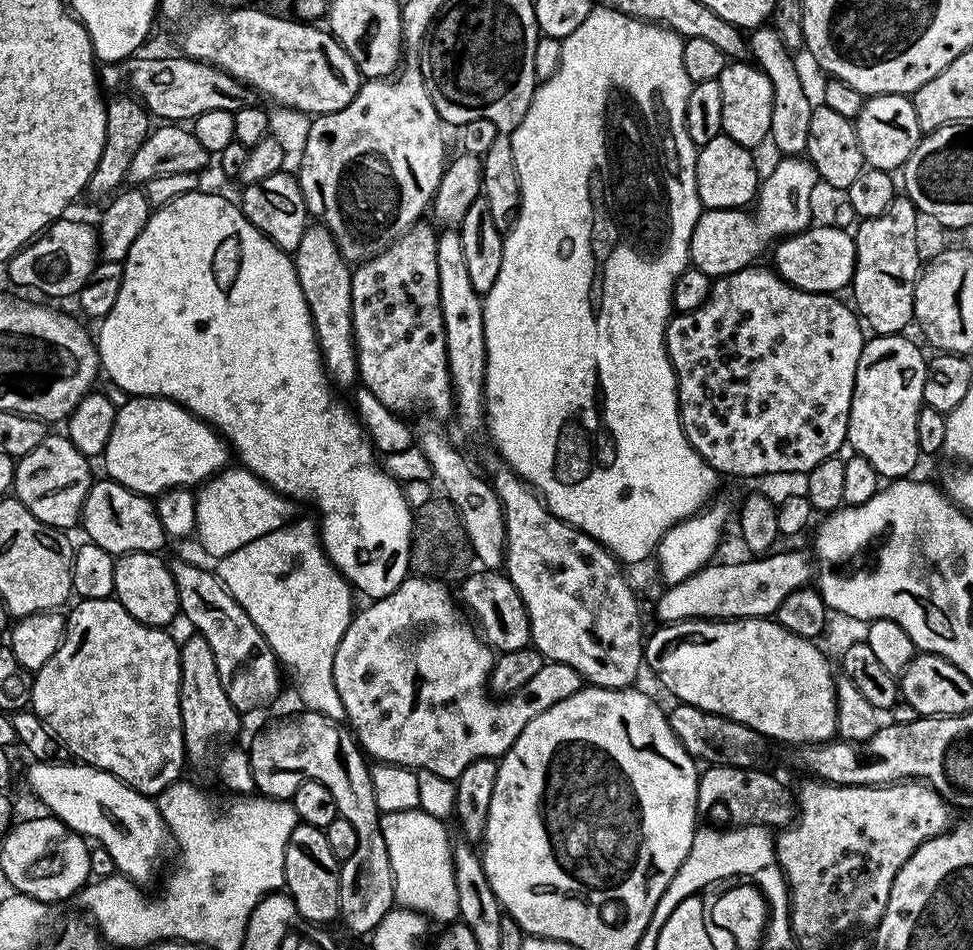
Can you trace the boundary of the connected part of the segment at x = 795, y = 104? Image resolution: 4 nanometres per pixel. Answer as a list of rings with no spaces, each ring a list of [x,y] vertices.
[[[761,26],[751,33],[750,56],[760,69],[770,78],[770,86],[774,94],[772,113],[770,114],[770,144],[785,157],[792,158],[803,153],[808,147],[810,138],[810,114],[814,101],[808,97],[804,89],[804,80],[792,61],[789,49],[784,47],[782,38],[770,26]]]

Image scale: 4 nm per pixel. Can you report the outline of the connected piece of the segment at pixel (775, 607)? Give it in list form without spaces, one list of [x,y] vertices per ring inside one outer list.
[[[780,552],[748,558],[741,564],[713,562],[699,568],[682,582],[669,584],[656,600],[657,621],[665,624],[683,620],[754,620],[776,614],[792,591],[809,587],[814,580],[814,560],[804,552]]]

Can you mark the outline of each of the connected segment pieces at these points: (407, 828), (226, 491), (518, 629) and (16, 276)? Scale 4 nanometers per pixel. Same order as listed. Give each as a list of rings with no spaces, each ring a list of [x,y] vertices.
[[[418,807],[414,810],[383,813],[380,825],[390,853],[397,903],[433,921],[436,919],[441,924],[453,923],[459,917],[458,892],[452,839],[444,826],[445,821],[432,817]]]
[[[232,467],[221,468],[194,492],[196,498],[194,537],[213,558],[234,554],[234,550],[242,550],[246,542],[254,542],[254,538],[262,538],[262,534],[270,534],[274,530],[286,527],[297,515],[295,514],[297,505],[289,497],[276,492],[267,482],[258,479],[249,468]]]
[[[479,571],[469,573],[461,581],[462,588],[458,591],[458,596],[463,607],[470,613],[471,619],[478,625],[484,639],[500,654],[529,647],[532,630],[528,621],[528,611],[518,590],[508,581],[503,571]]]
[[[61,218],[49,224],[39,236],[24,245],[7,261],[9,278],[17,288],[33,288],[44,298],[80,292],[95,270],[100,255],[100,238],[95,227],[84,220]]]

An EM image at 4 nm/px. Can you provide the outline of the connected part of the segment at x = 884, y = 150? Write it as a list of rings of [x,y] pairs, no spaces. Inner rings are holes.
[[[898,94],[867,97],[860,108],[860,113],[854,118],[854,123],[865,165],[883,172],[895,173],[903,169],[922,135],[918,126],[918,114],[914,114],[911,99]]]

